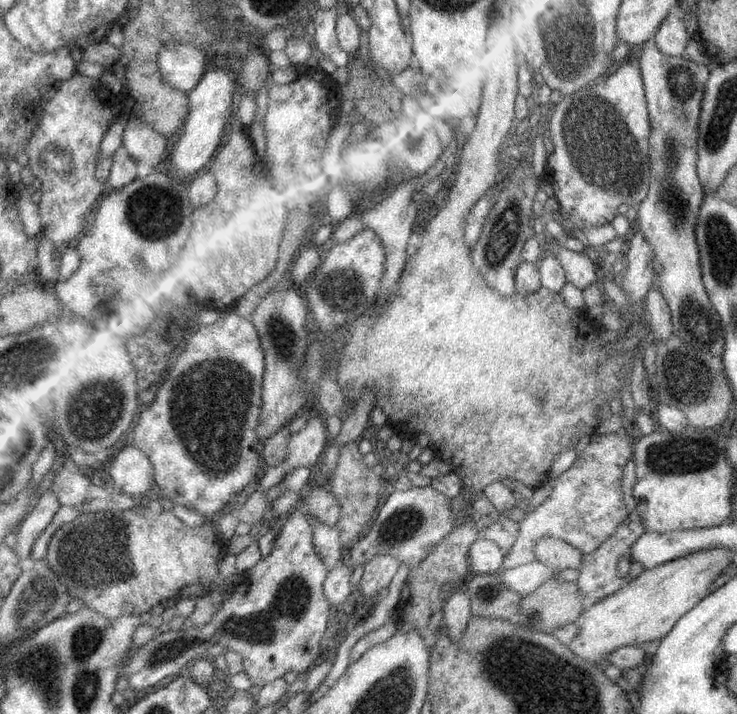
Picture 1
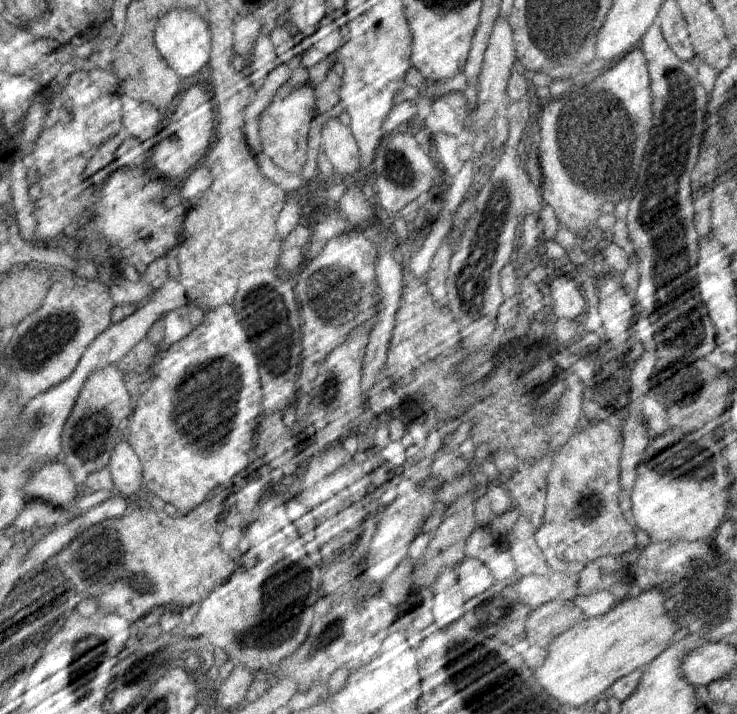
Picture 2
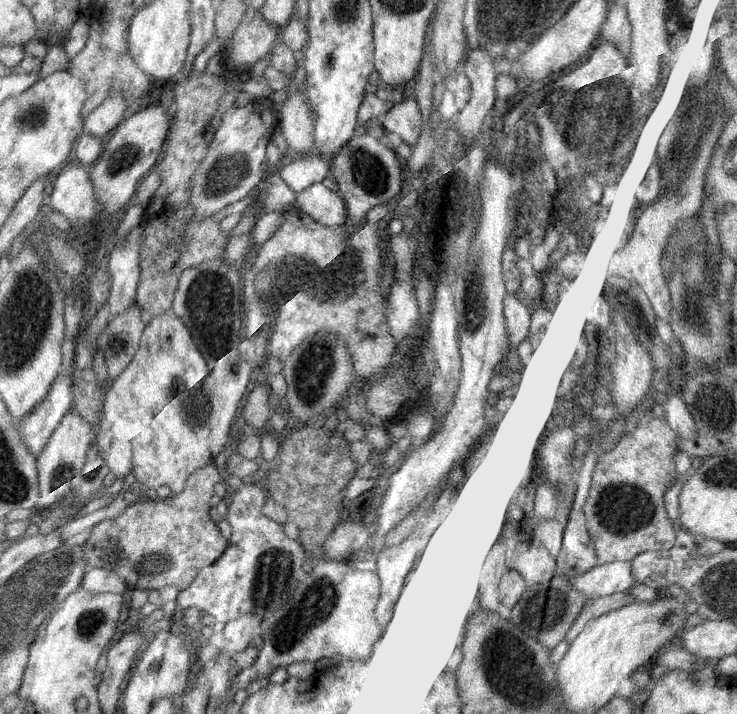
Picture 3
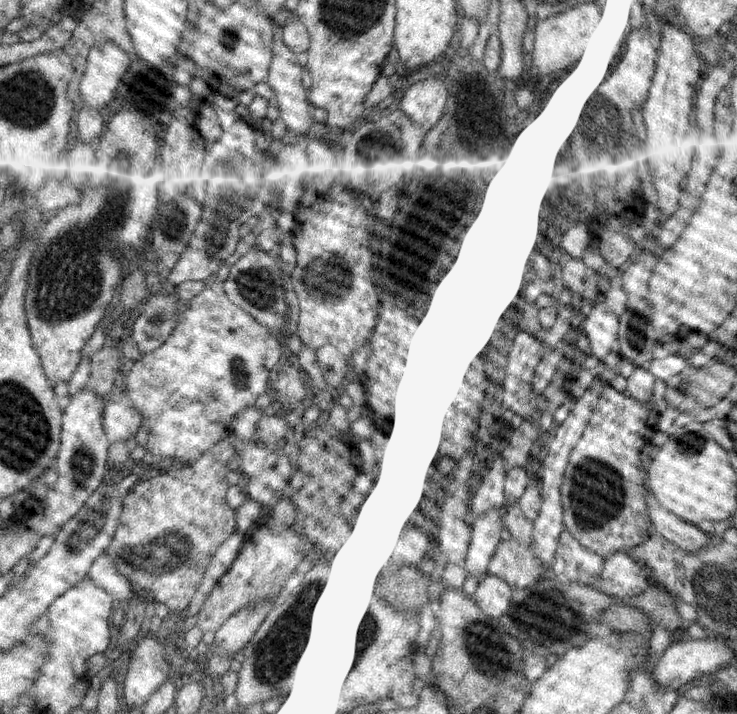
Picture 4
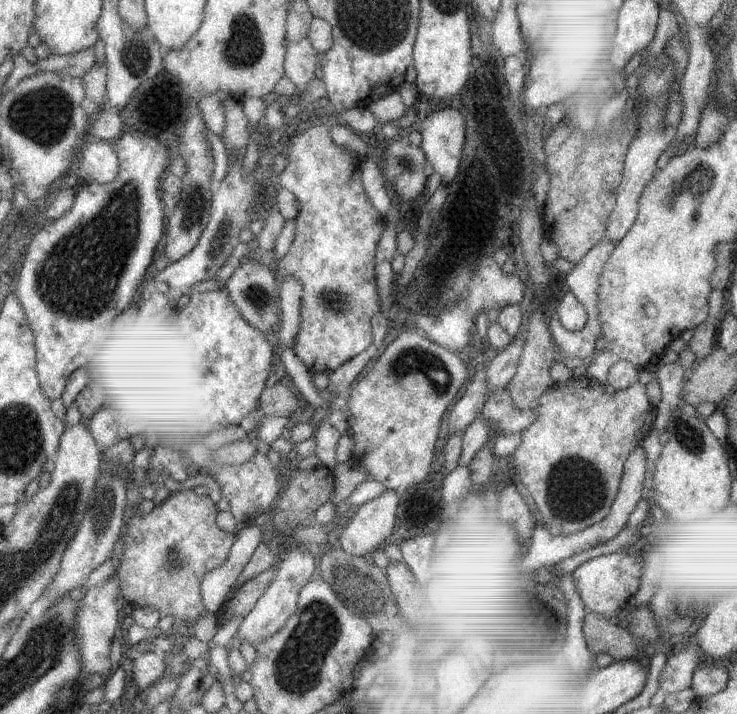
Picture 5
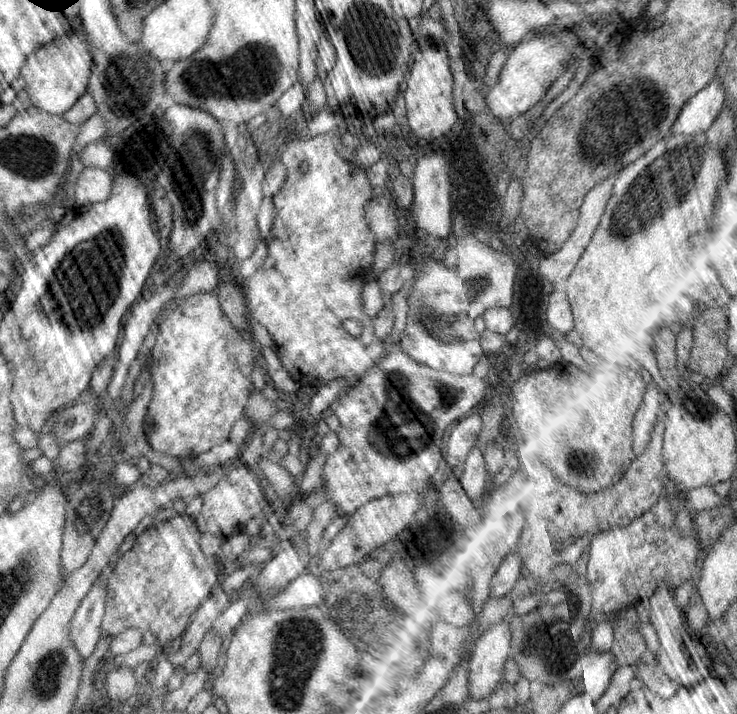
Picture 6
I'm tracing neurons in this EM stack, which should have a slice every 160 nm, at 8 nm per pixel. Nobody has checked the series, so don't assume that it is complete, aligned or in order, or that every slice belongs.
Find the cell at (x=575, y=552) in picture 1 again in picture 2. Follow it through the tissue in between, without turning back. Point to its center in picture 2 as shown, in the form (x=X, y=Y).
(x=528, y=560)

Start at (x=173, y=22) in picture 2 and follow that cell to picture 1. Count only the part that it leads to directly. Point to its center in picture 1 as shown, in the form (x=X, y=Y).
(x=184, y=66)

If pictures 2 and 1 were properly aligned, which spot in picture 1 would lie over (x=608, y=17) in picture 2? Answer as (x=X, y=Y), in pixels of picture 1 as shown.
(x=604, y=16)

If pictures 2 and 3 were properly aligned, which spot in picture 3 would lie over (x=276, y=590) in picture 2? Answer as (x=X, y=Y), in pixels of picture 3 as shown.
(x=264, y=566)

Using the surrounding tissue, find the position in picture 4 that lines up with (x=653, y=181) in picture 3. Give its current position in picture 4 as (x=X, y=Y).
(x=667, y=207)

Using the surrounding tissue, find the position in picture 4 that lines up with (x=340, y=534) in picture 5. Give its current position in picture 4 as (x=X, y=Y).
(x=344, y=514)

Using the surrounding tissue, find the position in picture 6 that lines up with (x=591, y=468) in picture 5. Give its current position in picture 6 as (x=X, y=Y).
(x=597, y=439)

